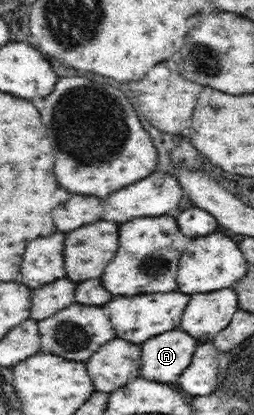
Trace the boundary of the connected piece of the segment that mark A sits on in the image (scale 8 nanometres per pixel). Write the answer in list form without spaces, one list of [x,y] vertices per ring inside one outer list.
[[[183,330],[159,334],[143,344],[141,374],[153,382],[175,382],[191,364],[197,340]]]

